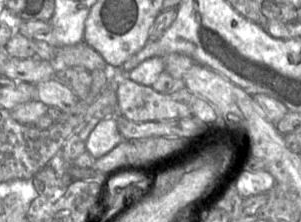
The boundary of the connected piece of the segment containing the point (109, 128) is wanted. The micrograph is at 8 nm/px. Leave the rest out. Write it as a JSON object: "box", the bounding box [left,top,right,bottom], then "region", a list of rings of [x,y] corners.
{"box":[86,116,123,159],"region":[[[109,116],[98,122],[86,141],[86,151],[95,159],[101,158],[118,144],[123,138],[118,130],[115,116]]]}

